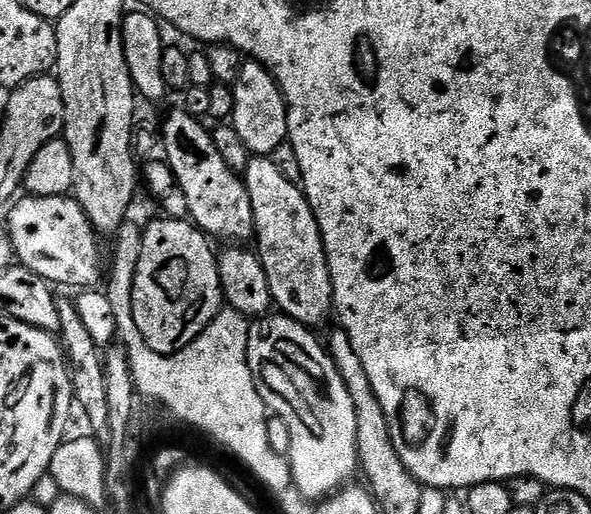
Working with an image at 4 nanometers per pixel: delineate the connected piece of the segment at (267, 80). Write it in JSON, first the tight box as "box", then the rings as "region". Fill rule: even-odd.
{"box":[232,61,290,157],"region":[[[246,61],[237,82],[232,85],[234,92],[234,118],[232,126],[240,133],[240,141],[249,149],[251,156],[270,157],[288,141],[290,130],[290,109],[282,95],[282,86],[274,79],[274,74],[262,63]]]}

